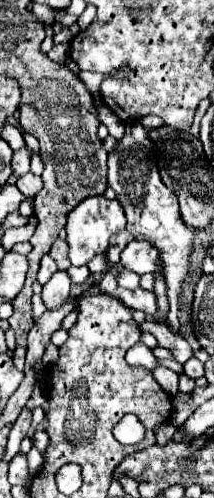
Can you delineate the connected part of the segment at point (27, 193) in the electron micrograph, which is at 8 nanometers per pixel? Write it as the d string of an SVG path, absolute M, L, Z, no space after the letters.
M28 172L28 174L24 174L24 176L18 178L16 188L24 194L24 198L32 200L36 196L36 192L42 188L42 178L36 176L36 174L32 174L32 172Z

